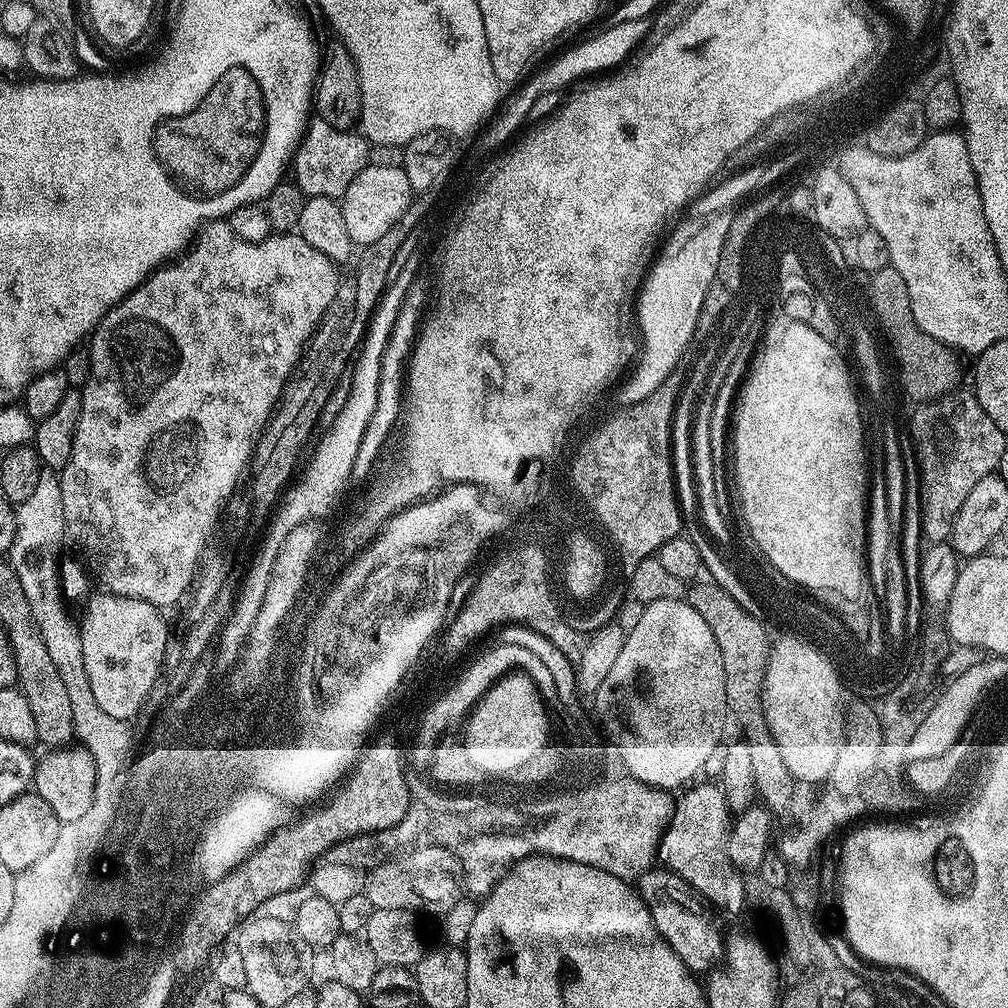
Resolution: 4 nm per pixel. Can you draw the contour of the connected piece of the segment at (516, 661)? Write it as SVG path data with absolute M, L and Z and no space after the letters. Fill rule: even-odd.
M493 643L494 646L489 652L484 652L448 689L441 691L436 699L432 701L430 710L427 711L425 718L421 720L418 734L413 738L413 746L410 749L410 764L416 768L433 767L434 761L438 756L438 749L441 747L444 732L448 732L457 727L460 719L464 718L467 711L475 708L480 699L492 689L492 686L503 680L513 670L519 670L523 675L531 678L536 684L536 690L545 701L552 702L556 700L553 675L545 663L532 654L524 644L504 645L502 643Z

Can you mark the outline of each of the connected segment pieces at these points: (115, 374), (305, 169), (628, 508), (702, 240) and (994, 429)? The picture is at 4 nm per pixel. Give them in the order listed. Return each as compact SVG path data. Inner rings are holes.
M221 218L219 220L209 220L207 224L201 224L200 231L192 237L192 243L183 252L161 264L155 272L151 272L129 296L125 296L123 300L120 300L100 319L100 325L92 331L90 343L87 345L89 376L82 387L82 414L78 418L78 426L74 434L74 448L70 450L70 462L66 462L66 466L59 469L58 477L61 484L62 507L65 511L67 535L71 538L73 536L80 543L80 548L84 551L85 556L83 556L83 559L87 561L90 568L90 563L92 563L93 569L91 568L91 571L94 576L94 571L96 571L96 576L100 579L99 587L101 589L111 592L114 596L124 596L128 600L140 600L143 604L153 604L155 608L161 610L168 609L168 600L172 600L175 596L183 596L189 591L186 586L186 572L182 574L182 532L204 532L204 516L212 516L212 510L222 510L212 504L212 488L222 488L220 486L222 460L226 462L226 466L234 464L234 456L238 454L238 438L248 438L250 432L256 426L265 426L273 417L274 412L266 412L266 410L274 410L274 407L279 405L280 397L284 395L284 390L288 387L288 380L292 377L292 371L296 369L296 364L303 356L304 347L308 344L308 340L315 334L322 314L326 314L326 306L329 305L332 291L340 281L342 281L342 276L338 271L337 265L333 264L330 258L326 258L326 254L318 254L318 250L314 250L314 246L310 246L310 242L306 242L300 235L274 234L262 242L246 242L242 238L238 238L238 234L234 234L234 230L230 230L227 219Z
M319 118L313 119L305 127L294 153L296 176L294 182L304 191L305 197L321 196L339 200L346 186L358 178L363 168L368 167L369 143L359 131L347 128L335 128L330 122Z
M681 369L671 372L641 404L630 404L621 407L608 421L601 423L595 432L588 437L576 464L576 482L580 491L591 500L593 508L608 528L612 528L616 540L620 541L624 560L628 565L638 566L646 558L656 556L664 543L679 537L682 532L680 501L673 475L673 416L676 403L679 401L685 382L685 373Z
M725 210L709 216L699 227L699 231L690 234L690 238L684 239L680 248L672 248L668 256L655 257L654 263L647 269L651 280L647 291L641 291L643 295L643 315L641 330L646 334L647 342L654 342L658 338L674 338L674 336L692 336L690 330L700 317L702 302L710 290L710 286L716 283L716 271L718 262L722 258L722 250L726 238L730 234L733 213Z
M951 390L947 400L919 405L911 414L910 424L912 424L913 440L911 443L916 450L916 460L920 463L922 536L928 542L944 542L951 537L954 518L958 518L958 510L962 510L962 502L966 502L970 490L974 490L975 484L982 482L982 478L993 475L999 469L1000 459L1006 450L1006 437L1002 434L1002 430L998 430L998 426L994 426L994 418L990 418L990 414L982 410L982 406L971 391Z

